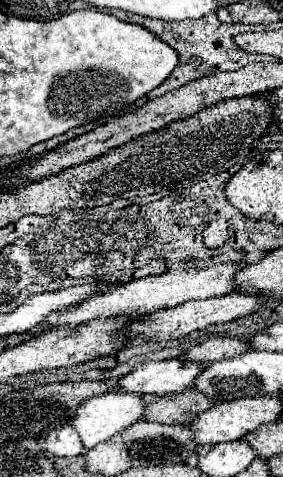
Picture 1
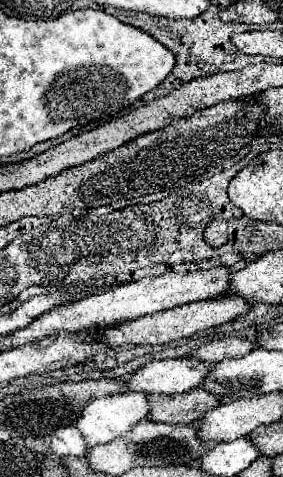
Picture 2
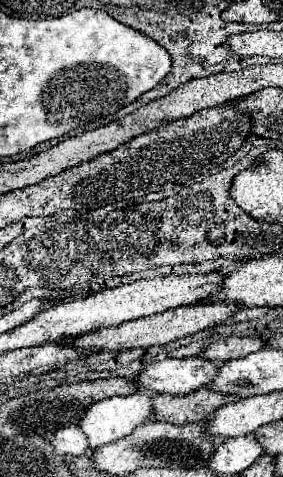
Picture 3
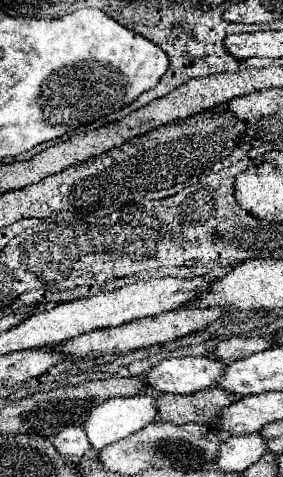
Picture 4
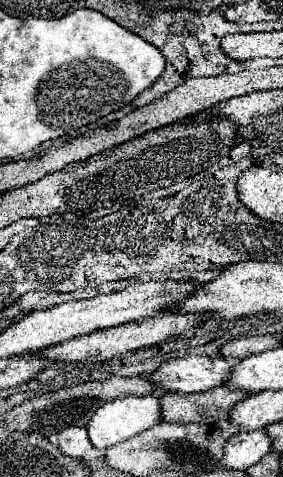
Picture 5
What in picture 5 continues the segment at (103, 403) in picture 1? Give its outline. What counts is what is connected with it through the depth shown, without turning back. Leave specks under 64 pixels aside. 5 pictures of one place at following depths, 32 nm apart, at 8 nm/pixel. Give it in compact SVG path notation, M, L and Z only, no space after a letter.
M132 396L132 398L116 398L106 404L102 404L86 424L90 442L94 448L104 450L112 444L118 444L120 440L128 440L138 432L144 432L144 428L150 428L152 424L160 422L160 404L156 396Z

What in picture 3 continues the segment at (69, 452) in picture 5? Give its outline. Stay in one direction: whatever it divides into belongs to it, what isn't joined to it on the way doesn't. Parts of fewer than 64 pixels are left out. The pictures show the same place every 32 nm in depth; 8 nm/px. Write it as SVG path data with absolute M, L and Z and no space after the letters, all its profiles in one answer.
M66 426L66 428L60 428L54 438L52 438L52 448L56 454L60 456L84 456L84 452L88 450L88 442L86 442L86 436L80 432L78 426Z

